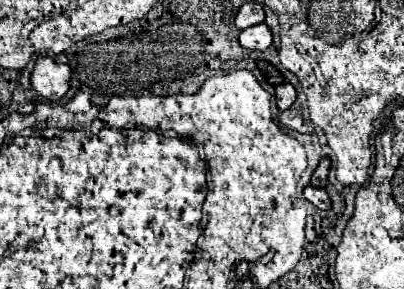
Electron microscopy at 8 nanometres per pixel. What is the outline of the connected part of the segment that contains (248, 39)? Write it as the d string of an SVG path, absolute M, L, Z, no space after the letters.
M262 23L256 27L248 27L240 33L240 45L244 49L256 49L256 51L264 51L272 45L272 31Z

